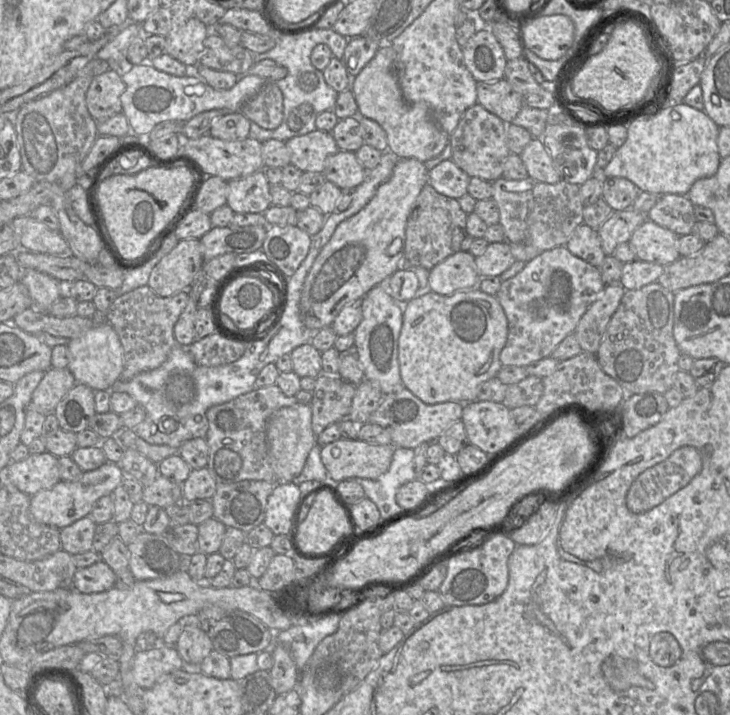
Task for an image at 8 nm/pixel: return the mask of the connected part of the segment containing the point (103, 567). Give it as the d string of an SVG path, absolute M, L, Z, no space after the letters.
M103 560L76 570L73 577L73 588L90 594L109 590L115 586L116 574Z

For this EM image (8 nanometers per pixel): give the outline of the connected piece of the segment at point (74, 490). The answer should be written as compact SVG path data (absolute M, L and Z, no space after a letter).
M106 462L97 469L85 471L75 481L60 480L53 487L41 490L30 498L29 511L39 523L62 529L87 516L95 503L107 494L111 494L125 477L119 463Z

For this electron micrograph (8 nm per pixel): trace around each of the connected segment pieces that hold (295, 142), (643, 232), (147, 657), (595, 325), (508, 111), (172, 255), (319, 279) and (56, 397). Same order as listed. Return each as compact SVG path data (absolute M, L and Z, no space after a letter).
M319 129L293 137L285 143L290 151L290 164L302 172L323 173L327 158L339 151L332 133Z
M647 219L628 241L636 259L667 266L680 258L679 236Z
M160 644L148 651L136 652L132 674L138 687L149 689L164 675L183 669L185 663L175 646Z
M620 283L606 285L599 298L587 309L574 331L582 352L596 355L607 326L625 292Z
M504 78L491 82L478 82L477 103L506 124L512 123L524 106L522 96Z
M200 239L179 240L178 244L152 269L148 286L161 297L189 290L203 265L204 256Z
M398 158L391 177L379 186L368 204L336 227L330 240L316 257L304 281L300 313L306 327L320 330L331 326L345 305L362 299L376 285L381 283L386 285L386 280L398 270L398 263L404 258L407 221L413 204L426 184L428 184L428 170L423 162L414 158Z
M50 367L34 390L29 409L47 415L75 386L76 379L68 368Z

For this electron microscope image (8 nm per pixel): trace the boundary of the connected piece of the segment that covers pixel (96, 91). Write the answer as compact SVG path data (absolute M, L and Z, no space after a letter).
M109 69L93 77L86 93L86 105L96 121L105 121L122 112L120 96L125 90L121 69Z

